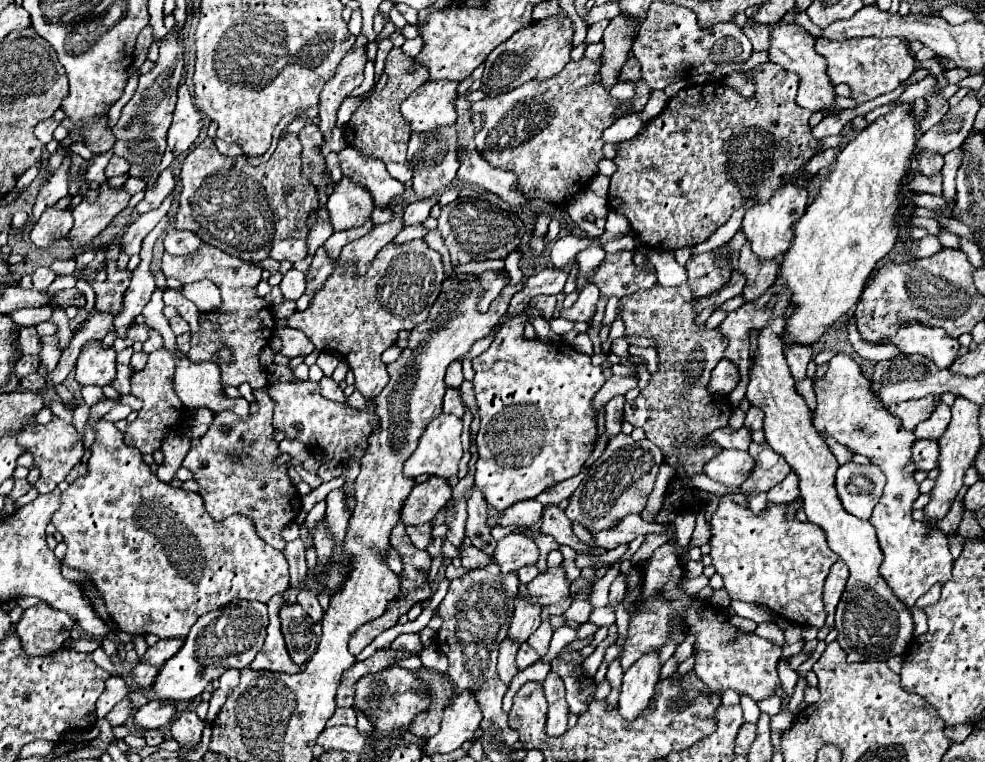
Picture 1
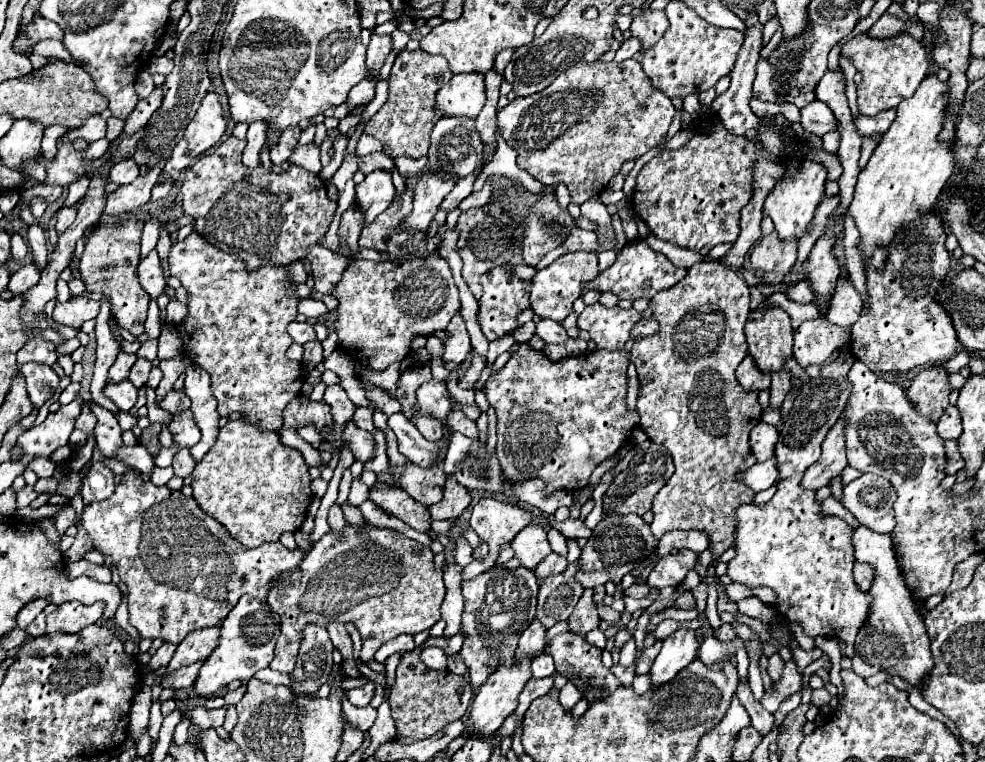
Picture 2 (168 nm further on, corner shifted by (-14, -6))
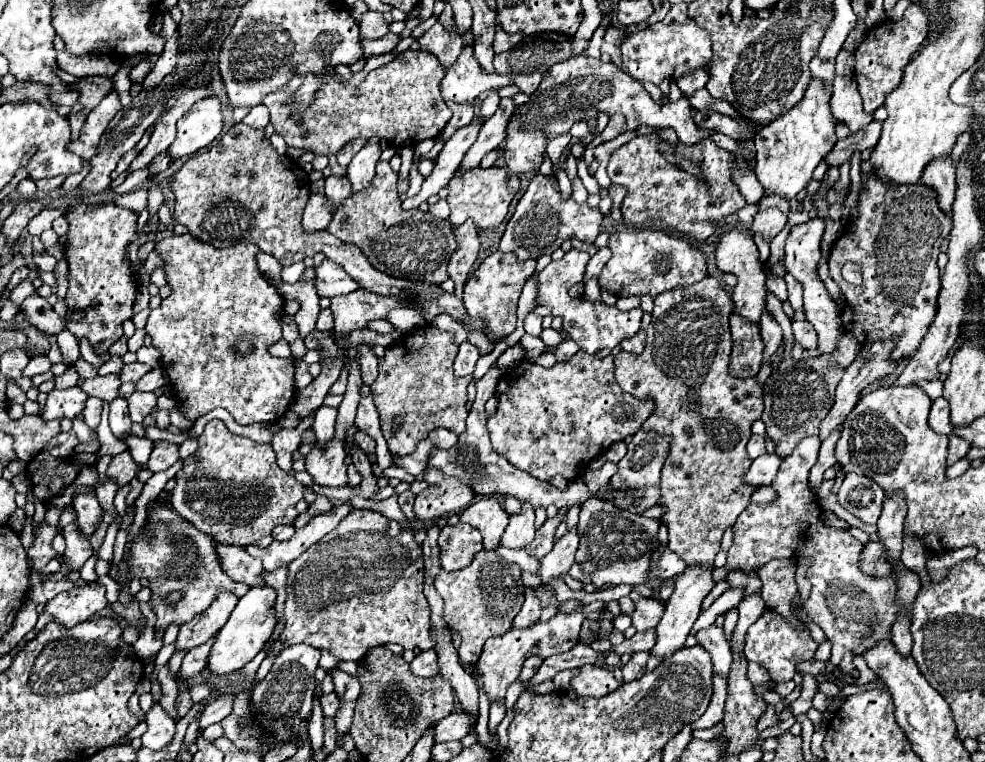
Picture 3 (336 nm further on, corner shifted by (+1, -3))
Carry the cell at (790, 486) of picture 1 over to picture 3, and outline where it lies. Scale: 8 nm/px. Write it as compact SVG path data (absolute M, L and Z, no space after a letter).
M883 339L883 341L877 341L877 343L871 343L869 347L865 347L865 351L861 351L861 355L857 355L857 359L853 361L853 365L851 365L849 369L845 369L845 373L843 373L839 385L837 385L835 403L833 403L831 411L827 413L827 417L825 417L823 423L821 423L821 433L819 433L821 439L827 439L827 437L831 435L831 431L833 431L839 423L845 421L845 417L847 417L847 415L853 411L853 407L857 405L861 391L863 391L869 383L881 381L881 379L885 379L885 377L889 377L889 375L895 373L895 369L899 367L899 359L893 359L893 357L891 357L893 349L895 349L893 339Z

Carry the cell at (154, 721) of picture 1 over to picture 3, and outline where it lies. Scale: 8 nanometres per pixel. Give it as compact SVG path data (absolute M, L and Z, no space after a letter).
M221 693L213 703L209 703L199 719L199 727L205 729L213 723L221 723L231 711L233 711L233 699L235 695L233 693Z

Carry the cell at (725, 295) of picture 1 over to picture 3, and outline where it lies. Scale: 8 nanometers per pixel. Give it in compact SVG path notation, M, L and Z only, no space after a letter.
M767 277L767 289L779 297L781 301L787 301L787 287L785 287L785 281L783 279L777 279L777 277Z

